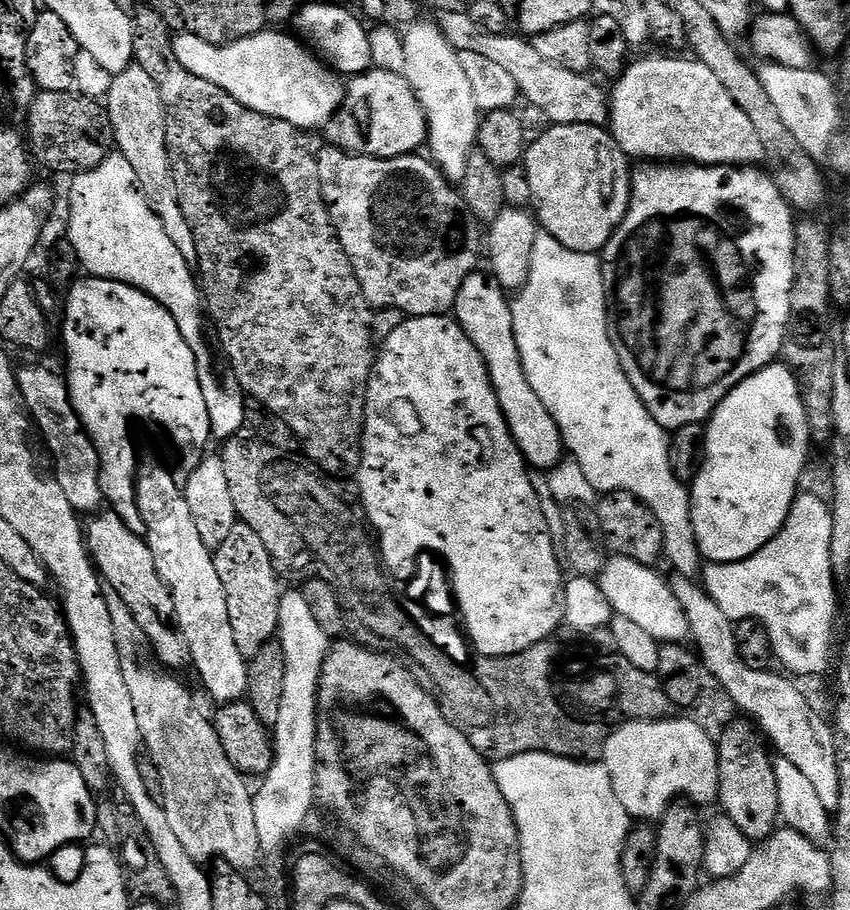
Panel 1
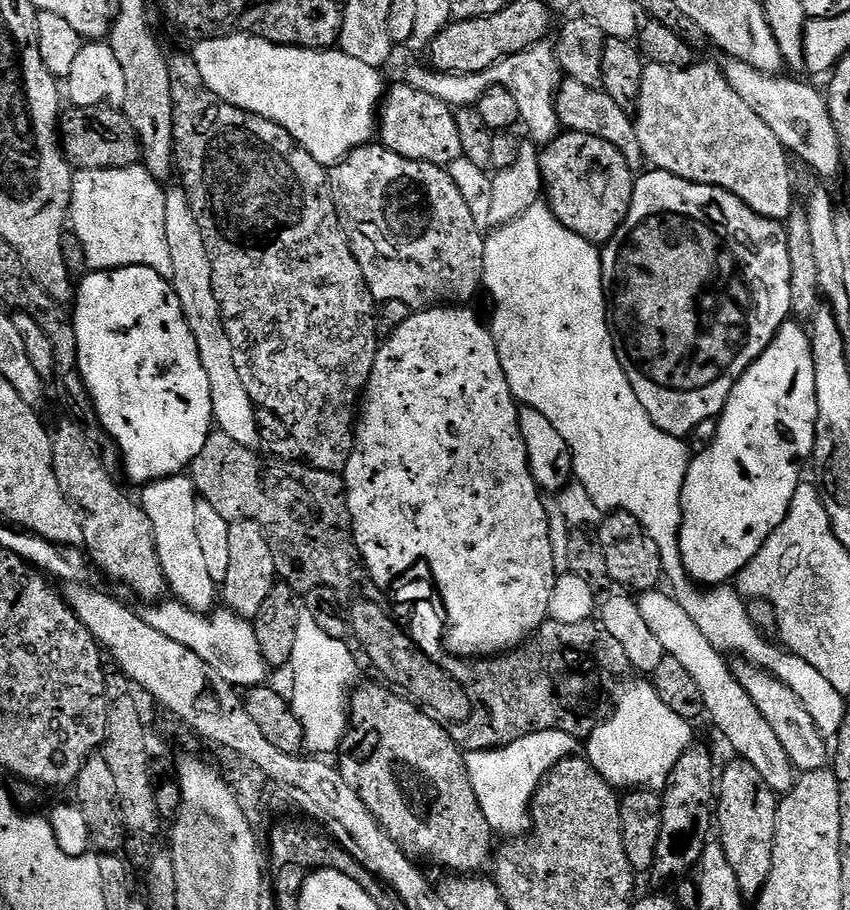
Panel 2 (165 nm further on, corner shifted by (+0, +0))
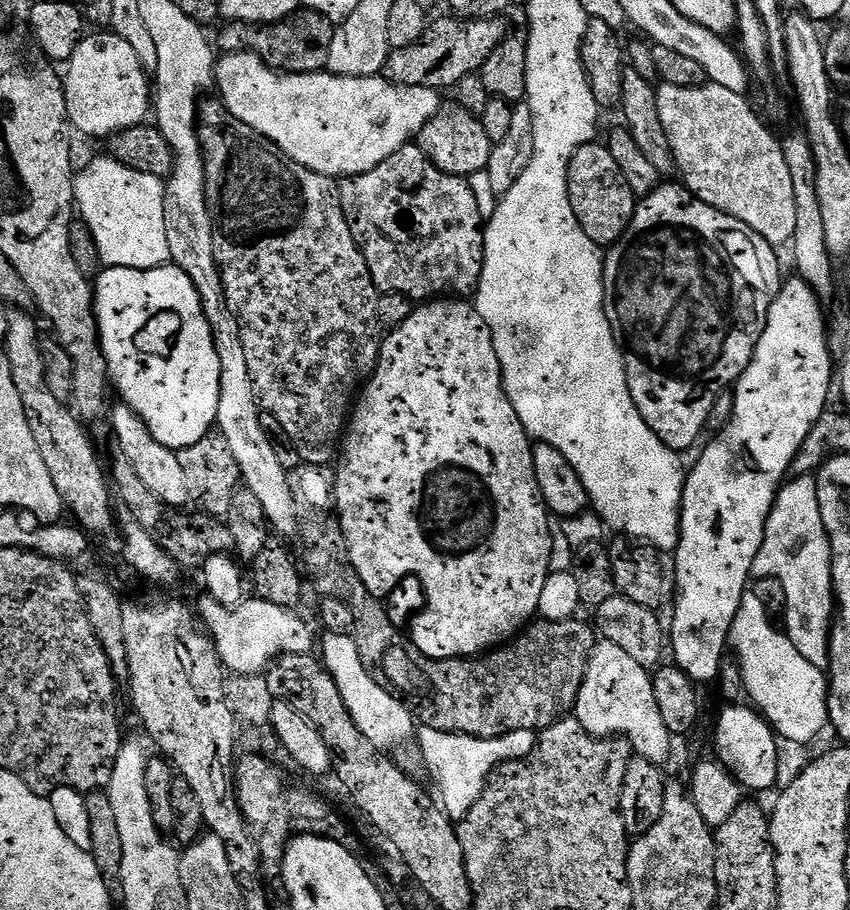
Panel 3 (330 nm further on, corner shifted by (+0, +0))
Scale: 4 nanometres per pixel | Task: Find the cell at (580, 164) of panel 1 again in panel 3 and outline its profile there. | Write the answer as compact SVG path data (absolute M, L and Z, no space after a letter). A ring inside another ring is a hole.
M593 142L576 149L568 163L568 193L574 218L578 218L578 226L582 226L586 238L601 246L611 246L624 237L634 218L638 198L630 190L630 182L622 170L618 170L618 162L614 162L614 154L610 154L607 146Z

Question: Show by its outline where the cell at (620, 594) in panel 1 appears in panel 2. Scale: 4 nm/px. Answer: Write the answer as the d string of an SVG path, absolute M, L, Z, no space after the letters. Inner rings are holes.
M660 591L646 592L639 597L638 603L642 618L646 618L646 626L650 626L650 631L658 637L658 642L662 642L664 653L678 658L678 662L682 662L682 666L694 677L694 683L702 694L707 719L712 719L713 726L728 739L729 746L736 751L733 753L739 759L750 762L750 766L762 774L766 786L770 786L772 792L783 794L790 791L798 779L798 773L786 750L782 750L778 734L774 734L770 722L762 718L762 710L754 706L754 698L750 698L750 694L742 690L738 678L734 678L725 653L706 642L702 630L694 626L694 618L690 618L690 614L678 606L675 596Z

